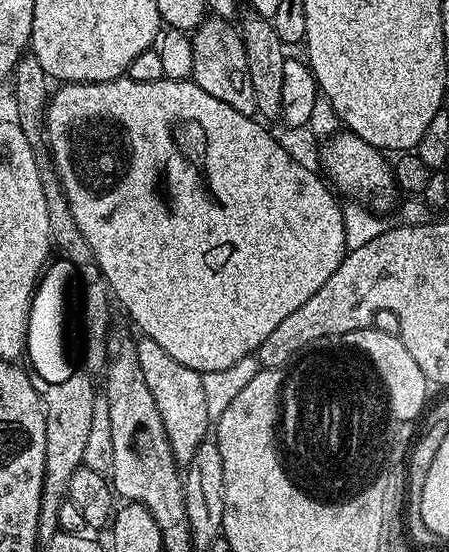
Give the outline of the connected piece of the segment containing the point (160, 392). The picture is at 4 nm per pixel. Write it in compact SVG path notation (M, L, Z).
M143 336L141 340L137 342L140 371L144 371L152 399L156 399L156 411L160 411L174 460L179 466L185 467L192 455L196 455L196 447L207 440L206 428L212 425L203 374L197 373L192 367L184 367L184 363L176 363L176 359L172 359L172 355L168 355L168 351L164 351L164 347L160 347L160 343L151 337Z

